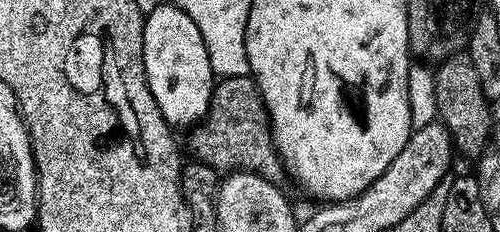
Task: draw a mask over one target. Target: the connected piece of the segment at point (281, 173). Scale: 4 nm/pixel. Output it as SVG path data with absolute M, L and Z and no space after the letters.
M253 76L221 78L210 96L210 110L191 133L194 133L190 137L193 156L213 169L258 173L279 187L288 181L282 156L274 146L270 116Z

